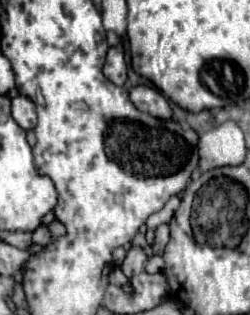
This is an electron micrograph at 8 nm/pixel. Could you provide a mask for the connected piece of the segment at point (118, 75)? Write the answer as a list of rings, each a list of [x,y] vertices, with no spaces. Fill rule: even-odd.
[[[110,47],[106,63],[104,63],[104,75],[106,79],[110,79],[114,85],[124,85],[126,83],[126,61],[124,61],[124,53],[116,47]]]

